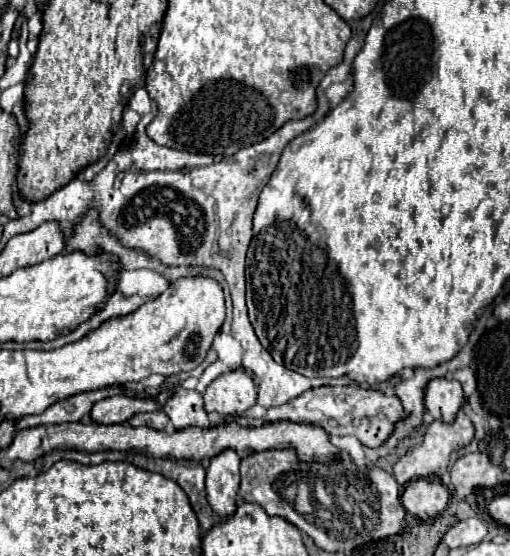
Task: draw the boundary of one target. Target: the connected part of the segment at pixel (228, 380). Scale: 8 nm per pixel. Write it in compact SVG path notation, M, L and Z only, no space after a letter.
M229 371L209 383L203 401L207 413L217 411L225 417L235 417L255 405L257 387L245 371Z

